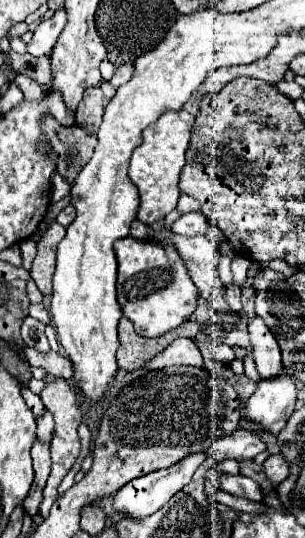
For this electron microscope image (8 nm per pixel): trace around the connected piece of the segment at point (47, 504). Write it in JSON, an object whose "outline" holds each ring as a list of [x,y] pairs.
{"outline":[[[54,379],[52,383],[48,383],[42,393],[40,393],[40,399],[44,403],[44,407],[54,415],[54,439],[50,443],[50,453],[52,453],[52,473],[48,477],[48,483],[46,483],[46,489],[44,489],[44,499],[40,503],[40,515],[46,519],[48,517],[48,511],[52,507],[52,503],[56,501],[58,497],[58,485],[60,481],[66,477],[66,473],[72,469],[72,465],[76,463],[76,457],[80,453],[80,439],[78,439],[78,425],[82,421],[82,411],[80,411],[80,405],[78,405],[78,395],[74,391],[72,385],[68,385],[64,379]]]}

